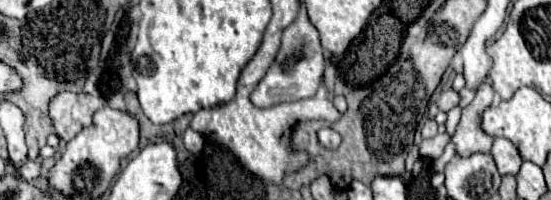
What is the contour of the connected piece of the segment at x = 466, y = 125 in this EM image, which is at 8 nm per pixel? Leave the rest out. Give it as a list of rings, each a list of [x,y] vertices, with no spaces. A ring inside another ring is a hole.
[[[489,81],[481,83],[475,99],[463,107],[461,121],[455,129],[455,135],[451,137],[451,143],[455,145],[455,151],[459,157],[469,157],[473,153],[489,153],[493,145],[493,137],[485,135],[481,129],[481,115],[493,101],[493,87]]]

